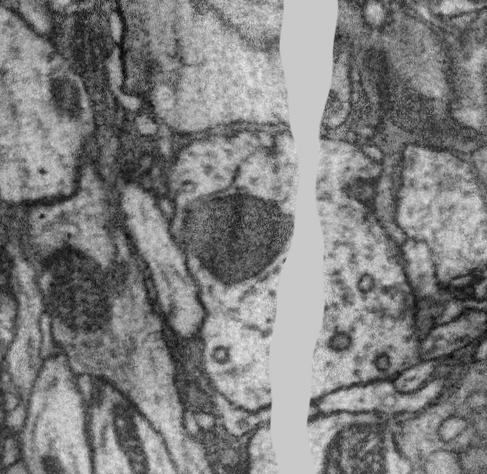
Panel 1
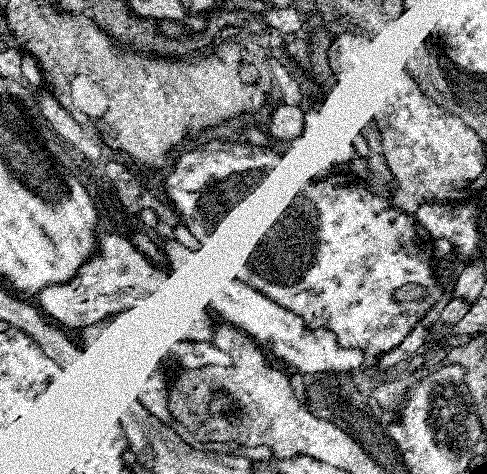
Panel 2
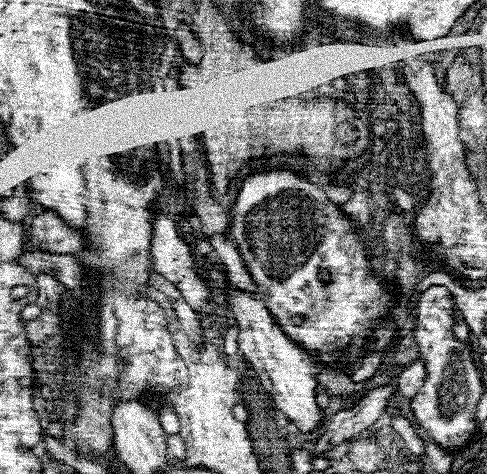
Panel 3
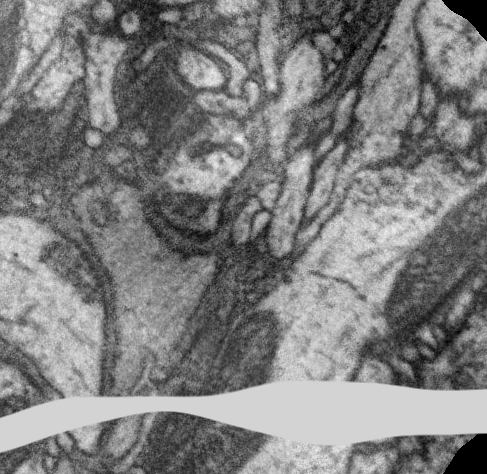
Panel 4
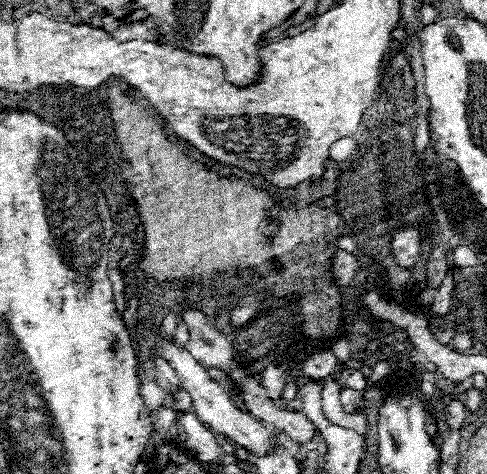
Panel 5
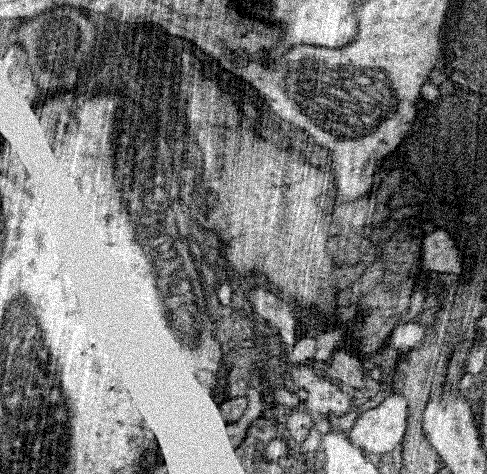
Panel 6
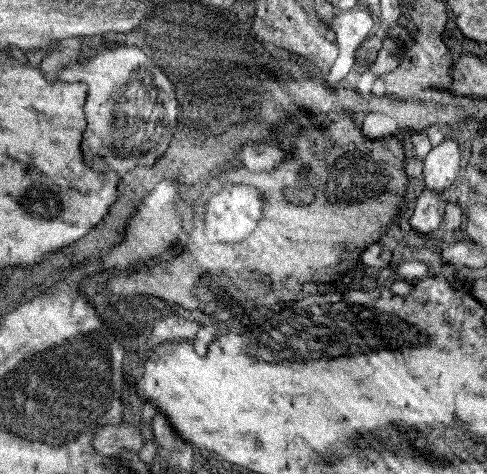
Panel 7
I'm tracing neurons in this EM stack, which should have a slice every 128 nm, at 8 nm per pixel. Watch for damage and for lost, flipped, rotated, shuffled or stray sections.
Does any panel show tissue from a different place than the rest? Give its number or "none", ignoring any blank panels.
none

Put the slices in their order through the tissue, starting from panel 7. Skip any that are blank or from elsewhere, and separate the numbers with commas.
7, 6, 5, 4, 3, 2, 1

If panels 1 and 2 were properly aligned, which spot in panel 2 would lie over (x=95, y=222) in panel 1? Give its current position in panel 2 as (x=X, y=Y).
(x=109, y=258)

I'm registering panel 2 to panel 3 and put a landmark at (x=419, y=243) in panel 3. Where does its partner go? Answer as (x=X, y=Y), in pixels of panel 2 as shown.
(x=404, y=179)

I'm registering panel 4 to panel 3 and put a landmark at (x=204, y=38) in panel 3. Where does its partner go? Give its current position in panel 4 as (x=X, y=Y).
(x=117, y=386)

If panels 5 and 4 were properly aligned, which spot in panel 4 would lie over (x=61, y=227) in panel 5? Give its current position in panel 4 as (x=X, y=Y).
(x=269, y=347)

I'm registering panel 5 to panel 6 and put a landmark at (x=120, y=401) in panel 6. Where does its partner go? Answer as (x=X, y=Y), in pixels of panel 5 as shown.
(x=117, y=439)

